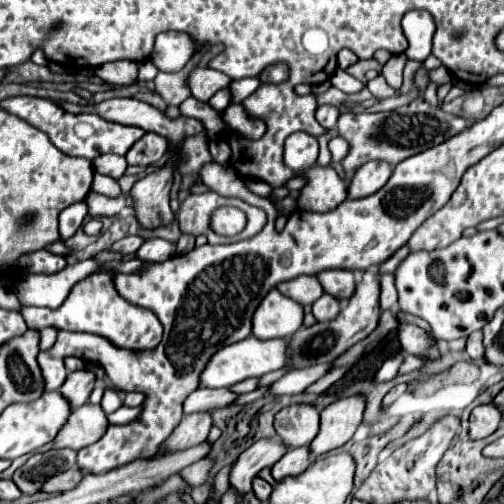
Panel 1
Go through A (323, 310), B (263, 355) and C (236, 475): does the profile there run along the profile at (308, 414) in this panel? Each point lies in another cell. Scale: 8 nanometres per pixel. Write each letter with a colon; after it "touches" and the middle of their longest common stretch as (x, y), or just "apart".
A: apart
B: apart
C: touches (282, 443)

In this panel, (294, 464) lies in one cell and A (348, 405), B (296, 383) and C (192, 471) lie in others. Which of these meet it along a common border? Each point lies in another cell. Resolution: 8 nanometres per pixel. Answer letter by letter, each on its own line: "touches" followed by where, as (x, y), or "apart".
A: touches (309, 452)
B: apart
C: apart

